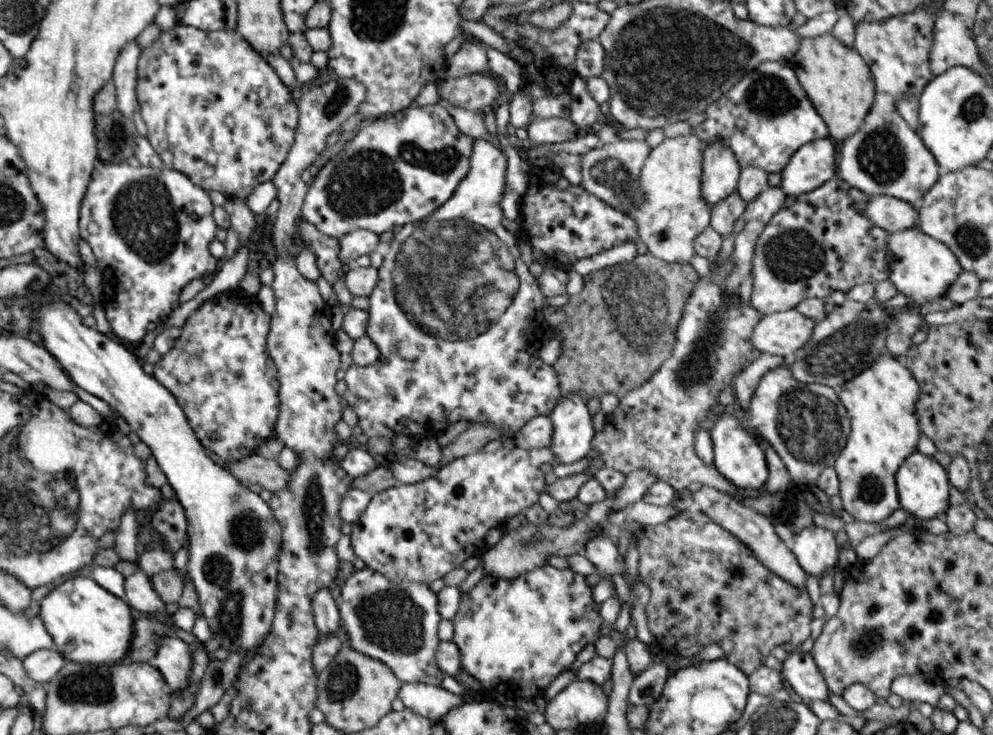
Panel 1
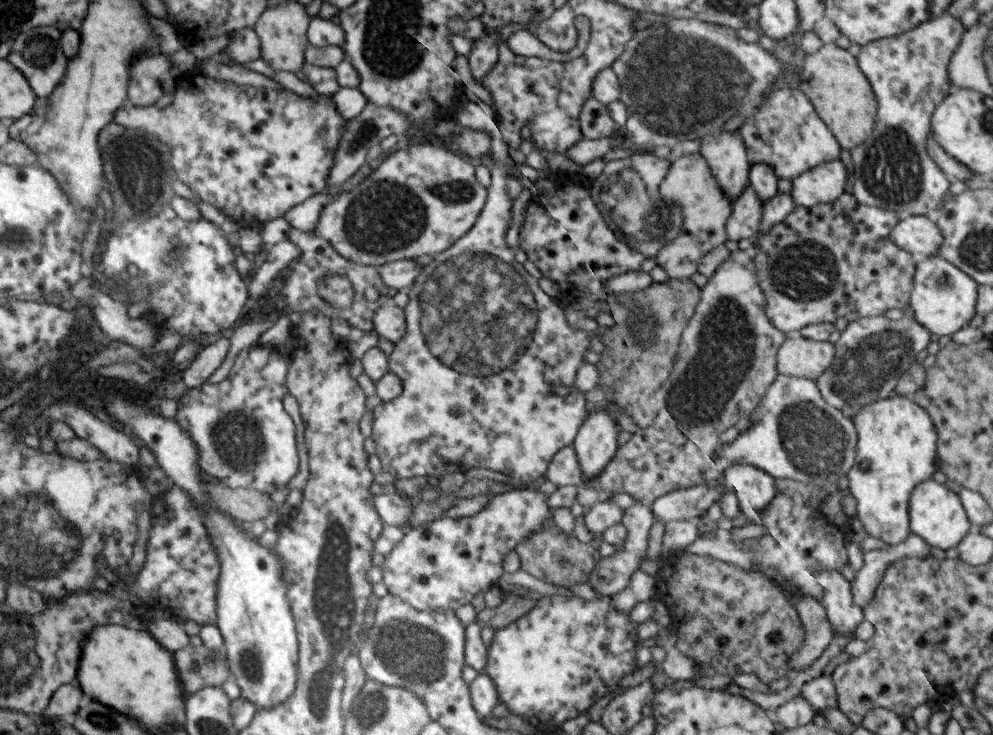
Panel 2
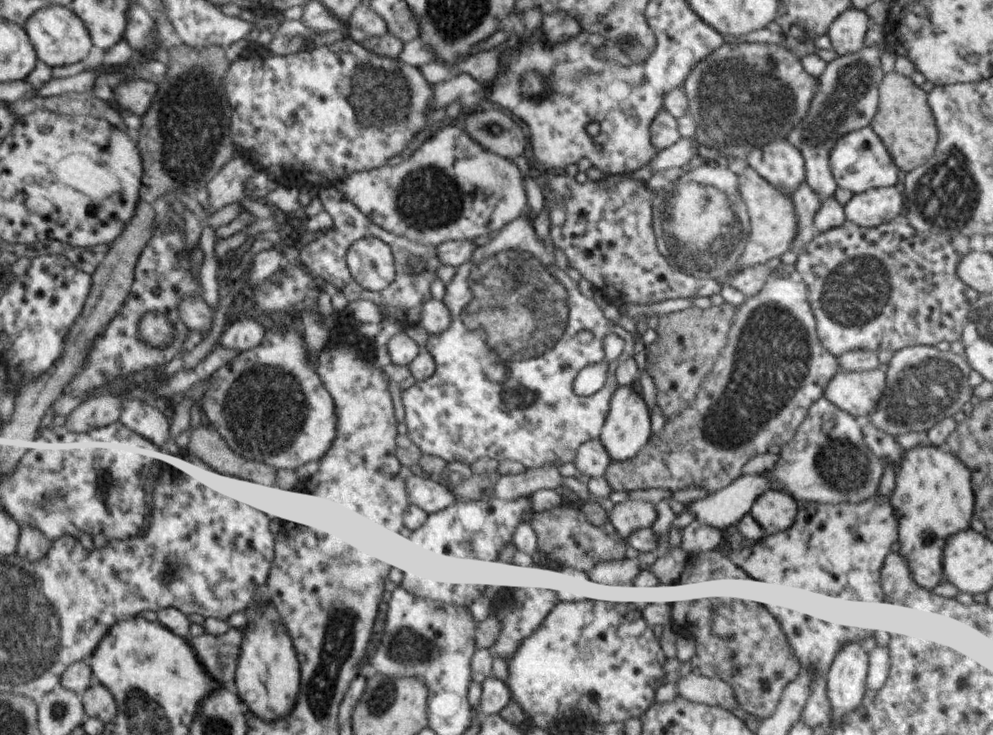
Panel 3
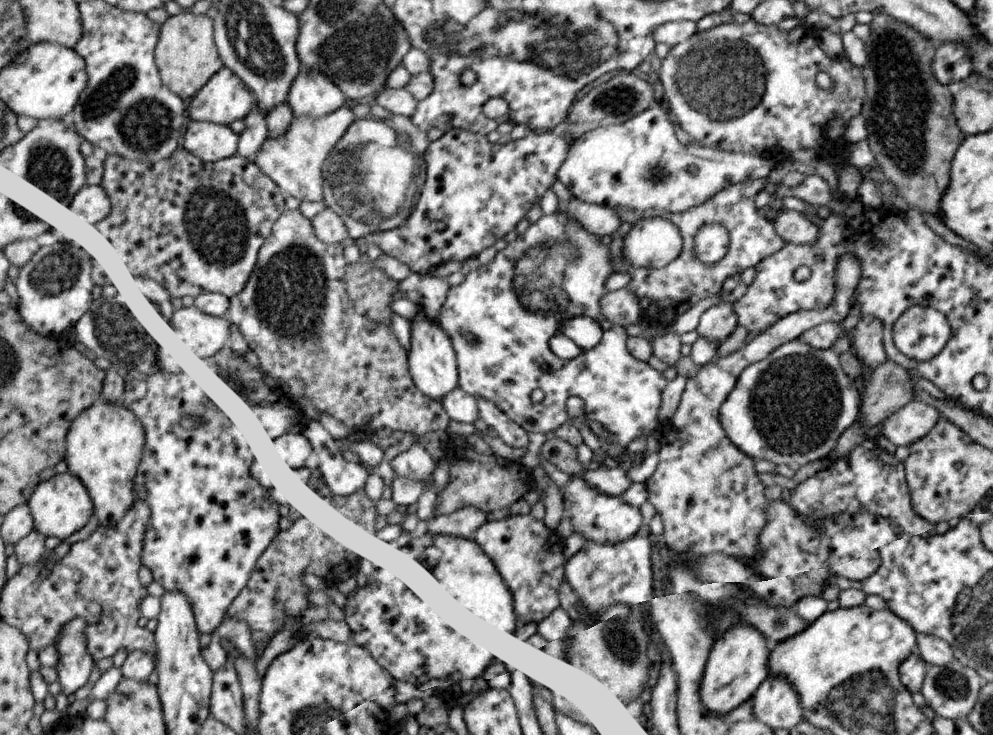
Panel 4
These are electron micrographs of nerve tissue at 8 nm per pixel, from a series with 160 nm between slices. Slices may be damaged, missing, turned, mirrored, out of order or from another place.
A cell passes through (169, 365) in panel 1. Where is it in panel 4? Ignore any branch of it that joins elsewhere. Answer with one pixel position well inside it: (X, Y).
(789, 409)

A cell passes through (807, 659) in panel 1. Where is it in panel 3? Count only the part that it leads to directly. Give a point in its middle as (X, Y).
(826, 568)

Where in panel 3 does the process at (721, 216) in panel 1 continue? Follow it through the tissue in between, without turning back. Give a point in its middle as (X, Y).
(807, 203)

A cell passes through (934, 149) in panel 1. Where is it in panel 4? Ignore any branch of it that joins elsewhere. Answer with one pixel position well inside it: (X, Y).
(43, 81)

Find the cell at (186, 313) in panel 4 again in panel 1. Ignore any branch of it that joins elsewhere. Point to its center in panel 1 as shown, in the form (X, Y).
(784, 333)

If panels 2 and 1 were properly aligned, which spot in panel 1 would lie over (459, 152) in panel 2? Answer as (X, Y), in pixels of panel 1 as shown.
(441, 117)

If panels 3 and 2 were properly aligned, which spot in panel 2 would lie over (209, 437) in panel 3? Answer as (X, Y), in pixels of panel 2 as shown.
(190, 470)

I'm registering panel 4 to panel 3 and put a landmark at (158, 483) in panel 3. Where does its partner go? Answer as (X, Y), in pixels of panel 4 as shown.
(900, 473)

